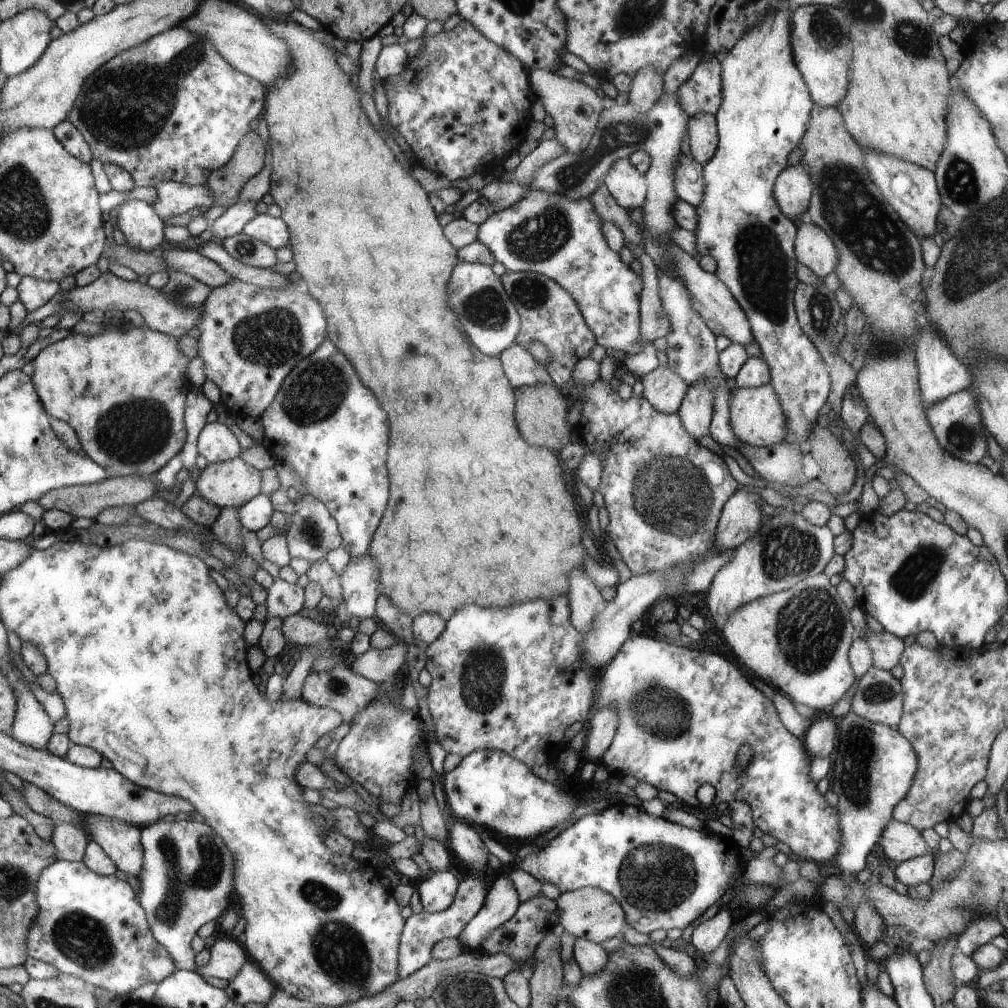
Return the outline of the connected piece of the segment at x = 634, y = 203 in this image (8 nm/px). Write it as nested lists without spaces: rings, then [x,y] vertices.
[[[629,157],[616,160],[604,180],[608,192],[627,211],[641,208],[646,200],[647,181]]]

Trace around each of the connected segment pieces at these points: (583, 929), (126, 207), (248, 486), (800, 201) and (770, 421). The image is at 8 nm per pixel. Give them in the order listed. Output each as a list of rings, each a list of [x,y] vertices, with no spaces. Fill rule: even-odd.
[[[584,887],[562,893],[556,902],[558,922],[566,933],[575,936],[576,939],[583,938],[600,945],[602,942],[618,936],[626,922],[625,910],[622,910],[622,905],[618,904],[616,897],[600,888]]]
[[[130,199],[122,202],[115,224],[130,246],[144,252],[150,253],[164,243],[164,221],[146,201]]]
[[[240,457],[226,462],[208,463],[204,470],[200,470],[195,487],[202,498],[220,509],[239,508],[261,494],[262,472],[248,465]]]
[[[804,164],[786,167],[774,184],[778,208],[791,221],[800,223],[813,198],[814,185]]]
[[[770,383],[761,387],[735,387],[730,392],[730,426],[738,440],[755,447],[771,447],[784,441],[786,415],[782,412],[781,399]]]

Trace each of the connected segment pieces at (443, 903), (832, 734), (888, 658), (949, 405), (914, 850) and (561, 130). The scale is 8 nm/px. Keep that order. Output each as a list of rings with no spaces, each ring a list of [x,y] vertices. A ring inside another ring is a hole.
[[[445,870],[426,875],[416,892],[423,910],[432,914],[446,910],[454,902],[458,887],[458,878],[450,870]]]
[[[829,715],[813,719],[802,739],[811,758],[832,757],[837,745],[837,727],[833,717]]]
[[[871,630],[863,637],[872,650],[872,664],[882,670],[892,670],[901,662],[904,641],[890,633],[874,634]]]
[[[961,390],[936,404],[925,406],[926,418],[934,430],[942,448],[967,463],[979,463],[984,456],[988,455],[988,445],[985,439],[987,429],[982,424],[980,410],[976,406],[976,398],[970,390]]]
[[[894,819],[886,824],[879,846],[886,858],[899,863],[928,854],[928,846],[918,829]]]
[[[531,70],[530,80],[533,84],[534,94],[539,96],[544,110],[554,119],[555,138],[564,144],[568,153],[584,152],[596,130],[600,114],[606,108],[603,99],[590,86],[586,86],[578,80],[548,72],[548,70]]]

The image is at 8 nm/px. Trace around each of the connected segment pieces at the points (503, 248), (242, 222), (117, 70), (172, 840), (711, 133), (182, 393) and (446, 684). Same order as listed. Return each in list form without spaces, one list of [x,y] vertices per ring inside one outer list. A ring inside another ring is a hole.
[[[528,188],[512,208],[492,214],[481,224],[477,230],[477,239],[490,249],[495,261],[505,266],[506,271],[537,273],[557,282],[576,301],[597,344],[604,346],[608,352],[624,352],[625,357],[619,367],[636,379],[641,379],[658,368],[657,354],[660,352],[654,342],[642,344],[642,336],[638,332],[638,292],[644,284],[632,270],[628,270],[630,266],[620,262],[620,254],[608,243],[601,220],[601,215],[588,197],[568,200],[565,196]]]
[[[256,201],[238,202],[227,208],[219,217],[214,219],[214,224],[209,227],[213,238],[225,238],[238,234],[254,218],[258,216]]]
[[[180,25],[172,27],[167,31],[161,32],[154,36],[153,39],[145,40],[140,46],[122,51],[120,55],[114,56],[108,63],[101,66],[89,79],[86,80],[85,86],[82,87],[80,98],[77,99],[76,106],[70,111],[68,120],[75,126],[84,140],[88,143],[90,150],[93,152],[93,158],[98,158],[102,164],[118,164],[120,168],[126,169],[130,173],[134,184],[137,187],[158,186],[158,184],[167,181],[174,181],[189,185],[206,185],[206,180],[210,174],[218,168],[222,168],[224,164],[234,155],[241,141],[250,130],[250,122],[256,120],[258,116],[263,116],[265,112],[266,88],[260,84],[259,80],[246,73],[240,74],[237,68],[229,63],[214,48],[210,40],[194,36],[192,32],[188,32],[186,28],[180,28]]]
[[[157,820],[156,823],[141,827],[141,843],[144,845],[145,854],[142,874],[138,876],[138,902],[144,908],[153,935],[169,950],[177,968],[196,972],[196,954],[190,947],[190,942],[201,926],[212,920],[217,921],[228,910],[236,870],[233,853],[228,850],[218,832],[214,832],[208,824],[188,820]]]
[[[699,112],[689,118],[688,126],[692,158],[704,166],[716,154],[717,144],[720,142],[716,116]]]
[[[102,324],[102,332],[94,334],[94,336],[84,336],[70,332],[70,334],[62,340],[56,341],[48,345],[32,359],[34,372],[32,374],[34,384],[37,387],[38,396],[41,397],[41,403],[45,405],[45,411],[54,419],[66,421],[77,432],[78,440],[81,441],[82,451],[93,461],[102,465],[102,468],[108,470],[112,477],[126,476],[150,476],[160,471],[164,464],[178,454],[187,439],[186,426],[184,422],[184,413],[186,410],[186,394],[188,394],[188,378],[186,378],[186,370],[188,370],[188,360],[183,353],[178,352],[181,348],[179,342],[176,342],[174,336],[156,332],[148,326],[131,328],[121,328],[120,325],[104,325]]]
[[[568,595],[556,596],[550,600],[532,600],[526,604],[516,604],[506,608],[482,608],[476,604],[466,604],[464,608],[453,614],[448,622],[445,622],[445,631],[426,648],[425,668],[432,676],[431,684],[428,686],[428,710],[436,726],[435,734],[438,736],[438,742],[447,754],[457,754],[464,758],[477,750],[498,750],[513,756],[516,760],[521,760],[530,768],[544,763],[550,765],[552,760],[544,760],[544,758],[546,754],[552,754],[550,758],[554,758],[558,752],[558,744],[552,746],[552,740],[548,736],[564,736],[566,729],[574,722],[583,724],[588,722],[597,702],[601,670],[588,668],[582,662],[582,634],[574,630],[574,625],[570,624],[570,609]]]

